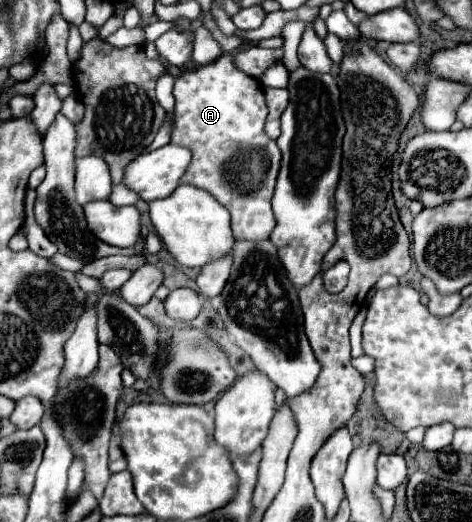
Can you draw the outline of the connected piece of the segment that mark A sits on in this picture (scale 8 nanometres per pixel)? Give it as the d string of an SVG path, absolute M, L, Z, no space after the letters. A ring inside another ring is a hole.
M224 54L198 70L182 72L174 84L174 98L176 106L170 142L186 146L192 152L192 162L182 182L210 192L230 212L234 238L268 238L274 230L270 202L280 170L280 150L276 140L268 138L264 132L268 108L262 84L240 72L232 64L232 56Z

